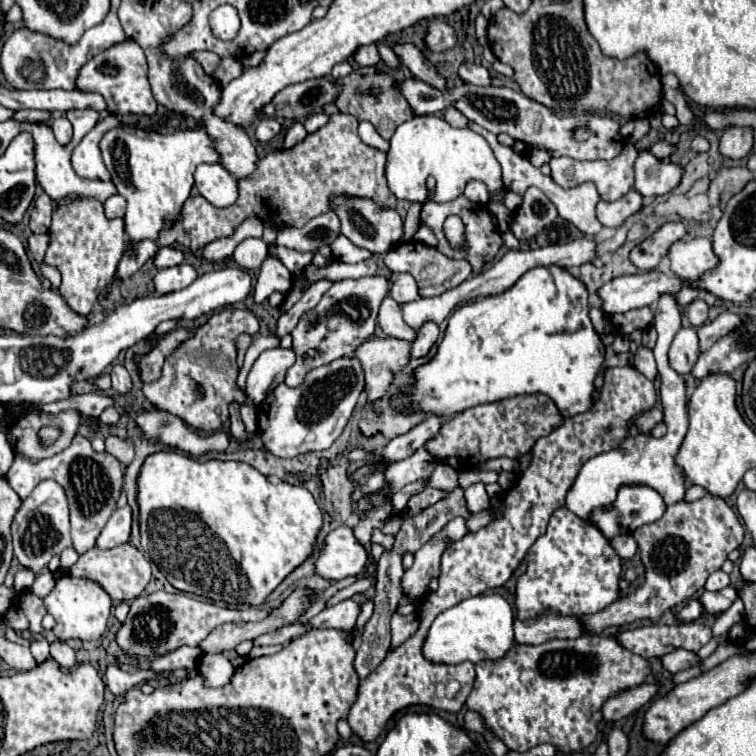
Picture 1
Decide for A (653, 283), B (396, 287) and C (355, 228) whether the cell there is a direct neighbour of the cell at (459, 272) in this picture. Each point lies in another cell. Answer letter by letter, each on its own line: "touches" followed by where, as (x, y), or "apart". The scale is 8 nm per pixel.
A: apart
B: touches (413, 279)
C: touches (393, 246)

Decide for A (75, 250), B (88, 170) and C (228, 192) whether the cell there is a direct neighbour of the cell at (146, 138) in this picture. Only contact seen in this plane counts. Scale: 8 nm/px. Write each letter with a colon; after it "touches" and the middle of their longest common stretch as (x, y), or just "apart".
A: touches (124, 228)
B: touches (100, 151)
C: touches (195, 170)

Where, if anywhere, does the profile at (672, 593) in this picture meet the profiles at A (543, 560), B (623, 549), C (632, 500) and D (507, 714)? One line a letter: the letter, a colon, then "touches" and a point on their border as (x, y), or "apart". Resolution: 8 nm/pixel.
A: touches (600, 609)
B: touches (636, 544)
C: touches (651, 522)
D: touches (592, 635)

